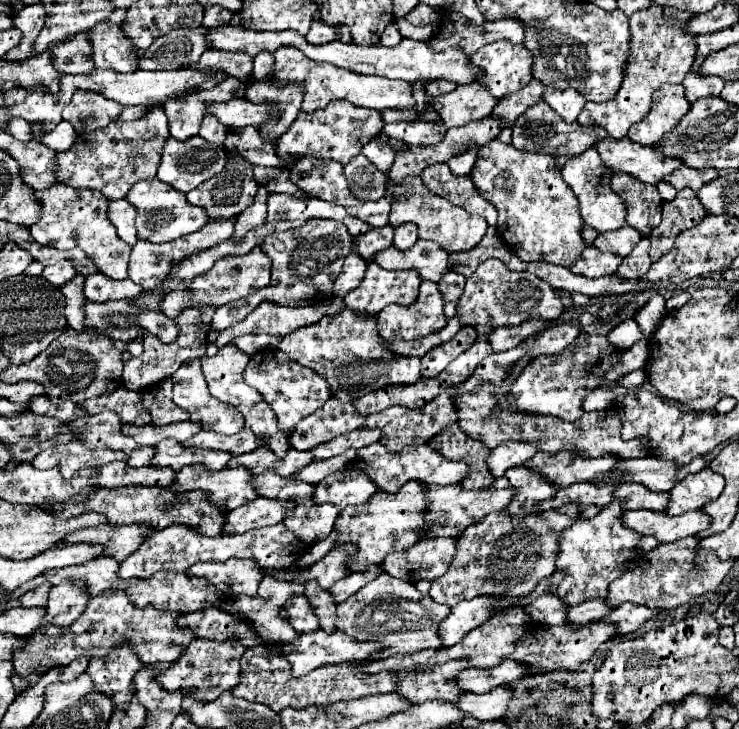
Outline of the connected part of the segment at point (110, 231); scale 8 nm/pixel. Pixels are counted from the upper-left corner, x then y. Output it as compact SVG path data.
M56 184L48 188L44 196L42 190L36 192L36 198L44 208L44 214L40 216L40 222L30 226L30 234L34 242L58 250L70 250L78 246L88 254L88 258L92 258L94 266L104 276L112 280L128 278L128 254L132 248L118 238L116 228L112 226L112 222L108 222L106 216L108 198L104 198L104 194L100 194L98 190L80 190L80 188Z

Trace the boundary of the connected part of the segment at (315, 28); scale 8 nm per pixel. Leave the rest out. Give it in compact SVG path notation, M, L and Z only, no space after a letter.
M312 22L312 28L310 28L310 32L308 32L308 42L312 42L312 44L316 44L316 46L320 46L320 44L324 44L324 42L332 42L332 40L336 40L336 30L332 28L332 26L326 26L324 22Z

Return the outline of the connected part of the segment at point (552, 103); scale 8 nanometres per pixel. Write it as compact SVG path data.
M552 88L544 90L544 102L552 110L556 110L564 118L564 122L576 122L580 110L586 104L584 96L576 94L576 90L564 90L564 92L560 92L560 90L552 90Z

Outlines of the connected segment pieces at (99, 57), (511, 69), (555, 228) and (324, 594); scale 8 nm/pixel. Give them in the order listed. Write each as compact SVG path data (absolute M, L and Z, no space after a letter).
M94 32L92 38L92 60L96 68L110 68L116 72L132 72L138 68L136 64L136 48L128 42L124 32Z
M504 40L486 44L476 54L470 56L470 62L476 64L482 70L478 82L482 86L486 86L496 100L500 100L502 96L506 96L510 92L516 92L516 90L524 88L532 80L532 72L530 72L530 68L532 68L532 54L530 54L530 50L524 50L522 44L514 46L514 44L504 42Z
M498 138L488 146L478 146L478 168L472 182L476 190L498 210L498 234L514 248L522 262L550 262L570 266L586 248L580 236L582 218L572 188L560 178L556 160L546 154L532 154L516 150Z
M308 582L308 584L304 584L304 596L308 598L312 610L316 610L316 616L320 618L320 628L326 634L336 632L336 626L334 626L336 602L334 602L332 594L328 594L328 590L320 588L318 582Z

